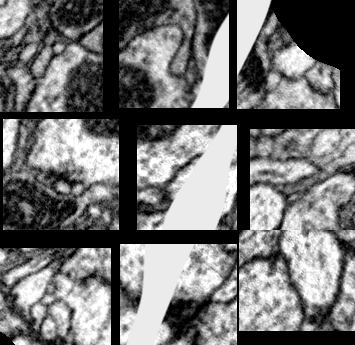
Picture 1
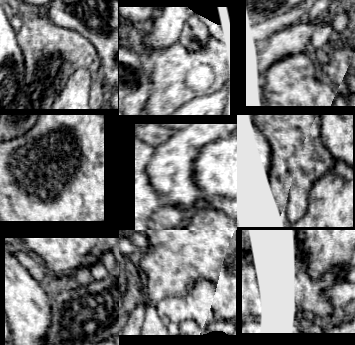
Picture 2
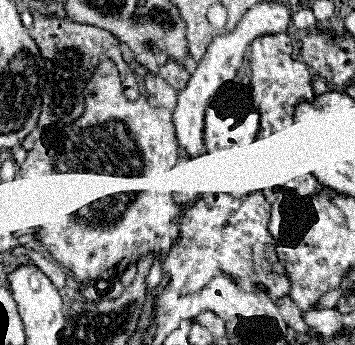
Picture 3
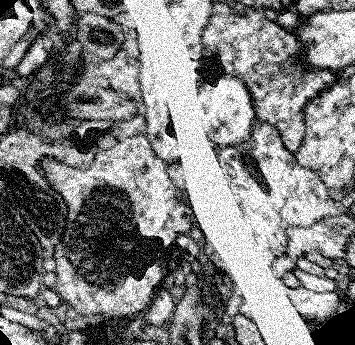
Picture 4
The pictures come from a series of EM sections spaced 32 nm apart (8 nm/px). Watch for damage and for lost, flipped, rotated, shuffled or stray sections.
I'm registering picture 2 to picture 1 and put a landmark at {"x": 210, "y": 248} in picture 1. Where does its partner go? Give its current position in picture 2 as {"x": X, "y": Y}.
{"x": 223, "y": 224}

